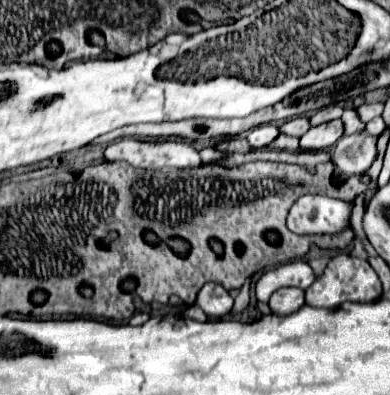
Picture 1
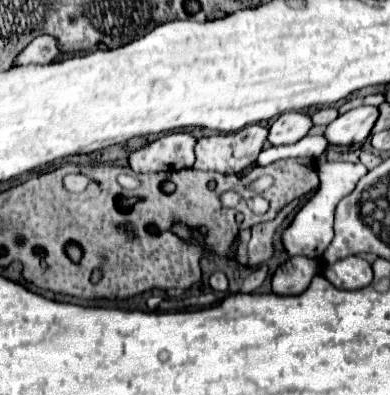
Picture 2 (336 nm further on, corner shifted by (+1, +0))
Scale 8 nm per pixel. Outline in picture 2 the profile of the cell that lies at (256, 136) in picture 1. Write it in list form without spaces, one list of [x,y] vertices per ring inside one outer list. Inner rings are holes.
[[[285,112],[281,114],[269,130],[269,142],[273,146],[287,146],[295,144],[297,140],[305,138],[311,130],[313,122],[309,114],[303,112]]]

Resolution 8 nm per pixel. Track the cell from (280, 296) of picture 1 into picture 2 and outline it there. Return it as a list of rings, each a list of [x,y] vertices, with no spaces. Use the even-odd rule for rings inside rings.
[[[305,256],[289,258],[273,274],[273,292],[275,294],[301,294],[307,290],[311,278],[317,272],[317,262]]]

